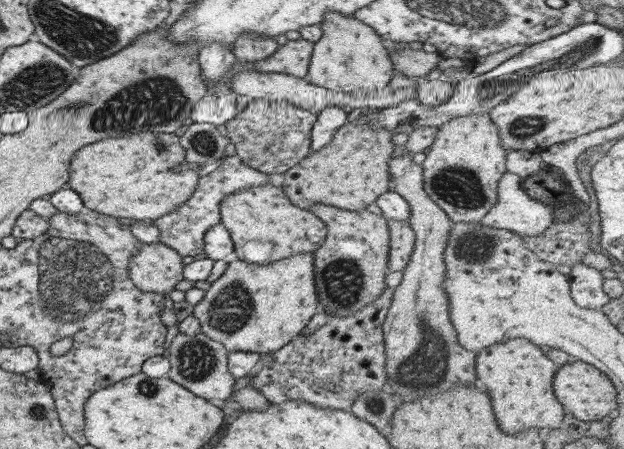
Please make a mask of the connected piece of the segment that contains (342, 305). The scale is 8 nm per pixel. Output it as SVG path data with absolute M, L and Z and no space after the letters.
M311 205L311 213L318 217L326 227L325 239L319 245L319 249L315 249L313 253L313 285L315 285L319 309L335 317L357 313L357 309L375 301L381 295L381 291L386 288L383 282L388 272L387 255L389 253L389 232L386 219L366 209L345 211L333 205Z

